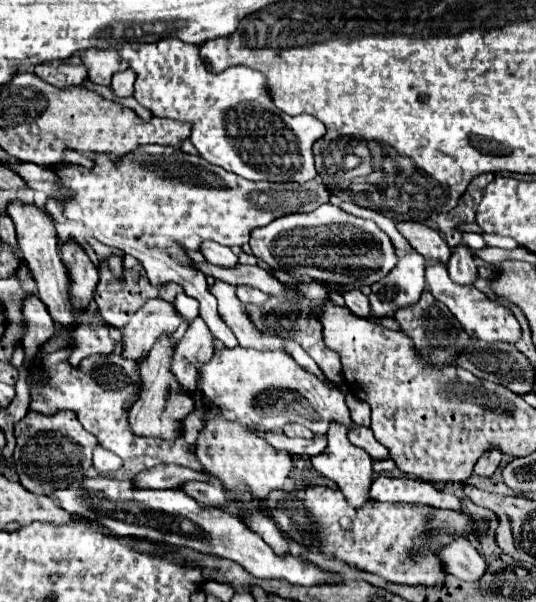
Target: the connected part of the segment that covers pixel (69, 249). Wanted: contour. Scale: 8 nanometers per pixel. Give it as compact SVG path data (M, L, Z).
M77 241L63 243L61 257L67 261L67 269L71 273L71 301L75 301L75 309L81 311L93 299L99 269Z

